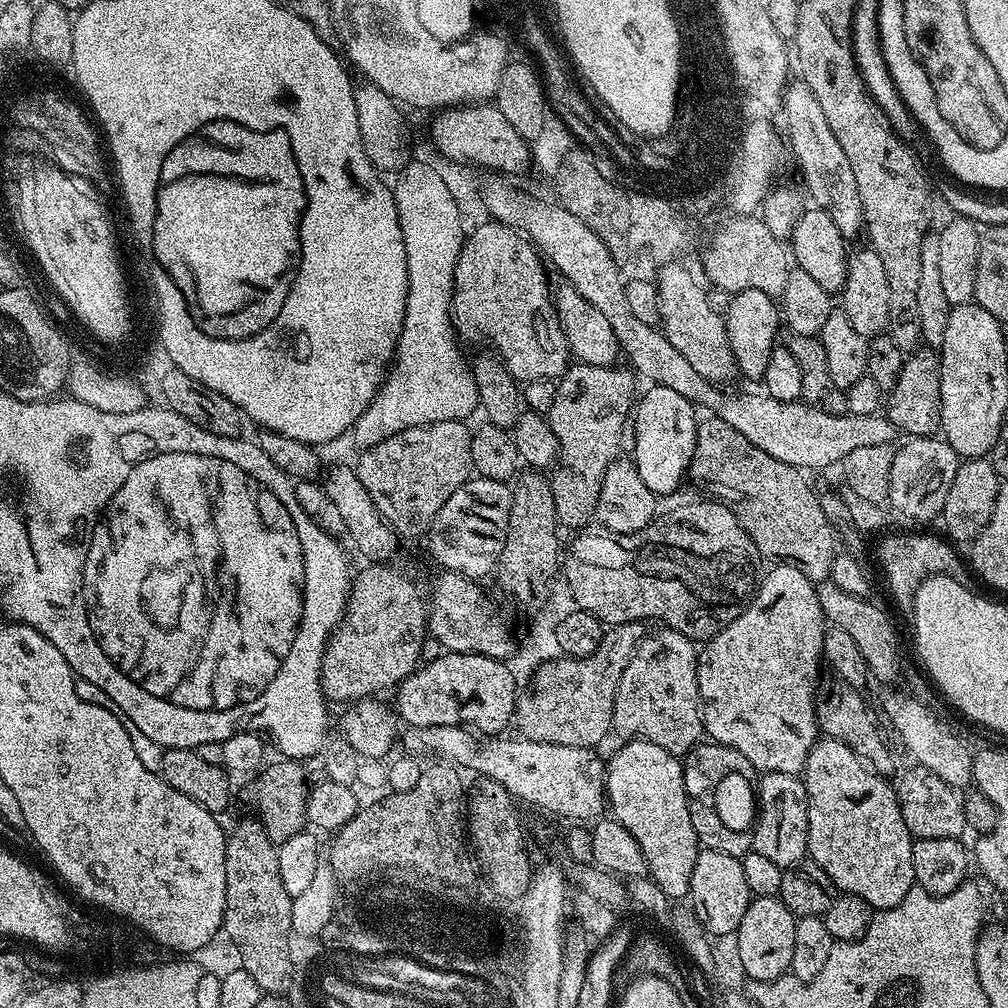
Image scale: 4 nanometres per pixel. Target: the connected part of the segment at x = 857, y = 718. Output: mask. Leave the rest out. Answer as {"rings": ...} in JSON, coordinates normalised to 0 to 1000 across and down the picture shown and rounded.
{"rings":[[[832,673],[826,674],[826,679],[819,679],[816,680],[810,695],[810,717],[813,725],[822,734],[830,734],[843,740],[843,744],[847,744],[847,748],[857,753],[865,765],[878,772],[884,771],[884,766],[889,762],[889,754],[885,751],[885,746],[881,743],[860,696],[857,695],[858,689]]]}

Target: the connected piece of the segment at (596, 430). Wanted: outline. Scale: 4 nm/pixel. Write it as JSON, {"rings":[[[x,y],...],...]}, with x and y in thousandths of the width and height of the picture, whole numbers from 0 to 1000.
{"rings":[[[568,360],[556,374],[550,391],[550,403],[546,403],[542,410],[544,422],[550,427],[550,435],[554,435],[556,439],[554,459],[546,472],[550,506],[553,517],[559,523],[561,520],[563,524],[571,524],[567,526],[579,526],[586,521],[583,519],[588,519],[597,474],[601,474],[601,466],[616,451],[619,420],[622,417],[624,420],[629,409],[633,377],[622,364],[615,364]]]}

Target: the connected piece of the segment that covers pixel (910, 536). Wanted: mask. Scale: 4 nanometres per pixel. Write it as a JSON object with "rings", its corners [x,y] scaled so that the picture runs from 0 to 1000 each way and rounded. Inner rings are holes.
{"rings":[[[887,528],[878,531],[877,533],[881,533],[874,538],[871,544],[871,554],[879,571],[881,583],[890,601],[897,606],[897,609],[904,608],[911,581],[919,573],[925,571],[944,572],[952,578],[957,578],[959,571],[962,571],[957,557],[955,560],[948,548],[949,543],[943,537],[934,531],[931,533],[927,530],[907,529],[911,528]]]}

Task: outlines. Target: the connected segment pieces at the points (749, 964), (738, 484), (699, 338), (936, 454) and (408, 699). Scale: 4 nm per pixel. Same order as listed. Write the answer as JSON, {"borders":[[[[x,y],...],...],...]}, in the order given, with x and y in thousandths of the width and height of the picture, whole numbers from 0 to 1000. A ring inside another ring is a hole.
{"borders":[[[[751,889],[742,896],[740,907],[729,926],[736,962],[746,974],[761,974],[779,967],[786,959],[788,950],[788,919],[791,910],[773,891]]],[[[709,415],[701,416],[695,416],[690,427],[688,450],[682,466],[685,476],[698,487],[695,489],[713,494],[726,505],[759,557],[788,562],[807,577],[820,576],[825,569],[825,556],[831,549],[831,533],[816,509],[811,486],[806,485],[798,473],[801,471],[786,460],[760,450],[760,446],[752,446],[752,442],[748,442],[744,435],[736,435],[728,423]]],[[[670,260],[658,263],[654,267],[655,278],[650,279],[658,331],[665,343],[669,343],[669,347],[673,347],[673,351],[677,351],[677,355],[681,355],[681,359],[685,359],[685,363],[688,363],[688,367],[696,371],[696,375],[711,383],[721,382],[721,377],[725,373],[729,374],[731,367],[728,347],[724,347],[724,335],[720,331],[718,314],[704,305],[700,286],[687,275],[685,267],[678,266],[676,262]]],[[[932,432],[910,433],[897,439],[901,440],[888,445],[886,461],[883,462],[887,485],[885,493],[891,503],[904,513],[913,518],[928,517],[941,493],[942,482],[946,479],[954,454],[946,446],[946,442],[942,442]]],[[[445,647],[434,655],[418,658],[413,666],[407,668],[392,684],[393,698],[391,706],[402,719],[410,722],[423,720],[463,720],[476,728],[496,728],[503,718],[509,717],[512,709],[514,682],[512,671],[503,662],[501,656],[491,655],[469,647]]]]}

